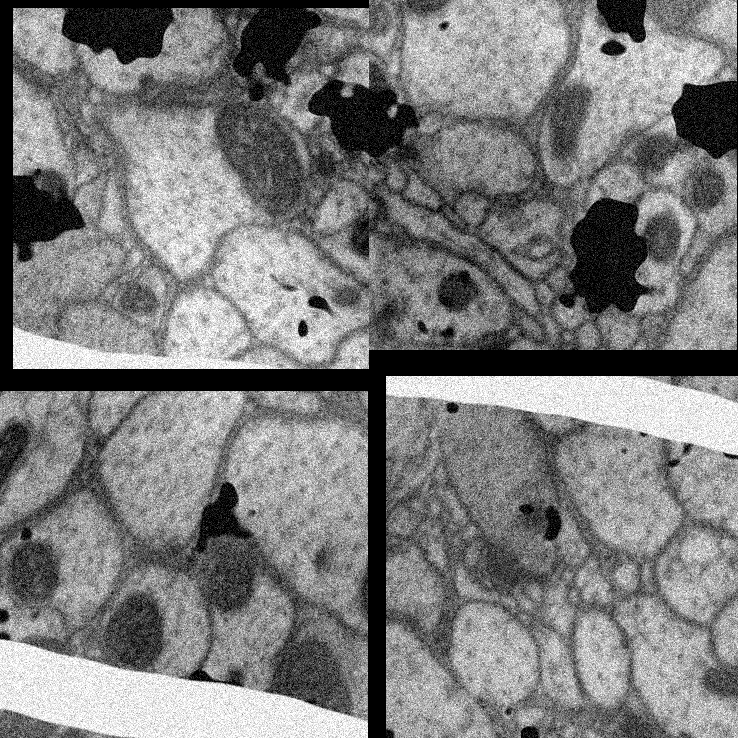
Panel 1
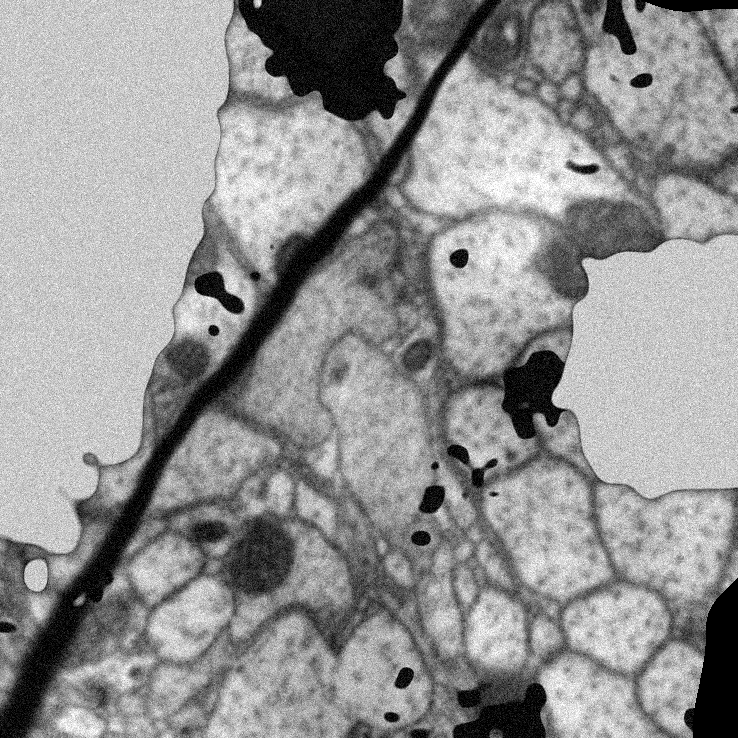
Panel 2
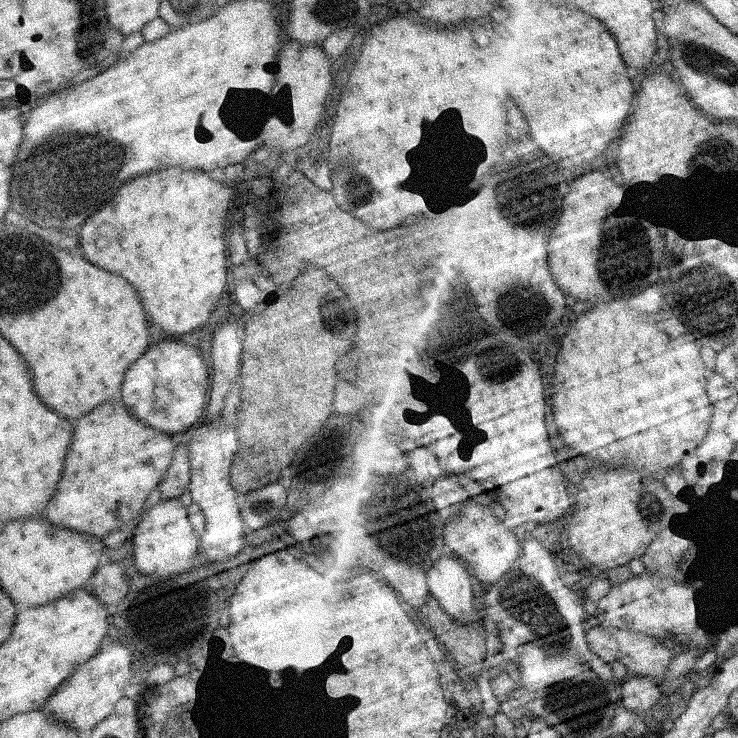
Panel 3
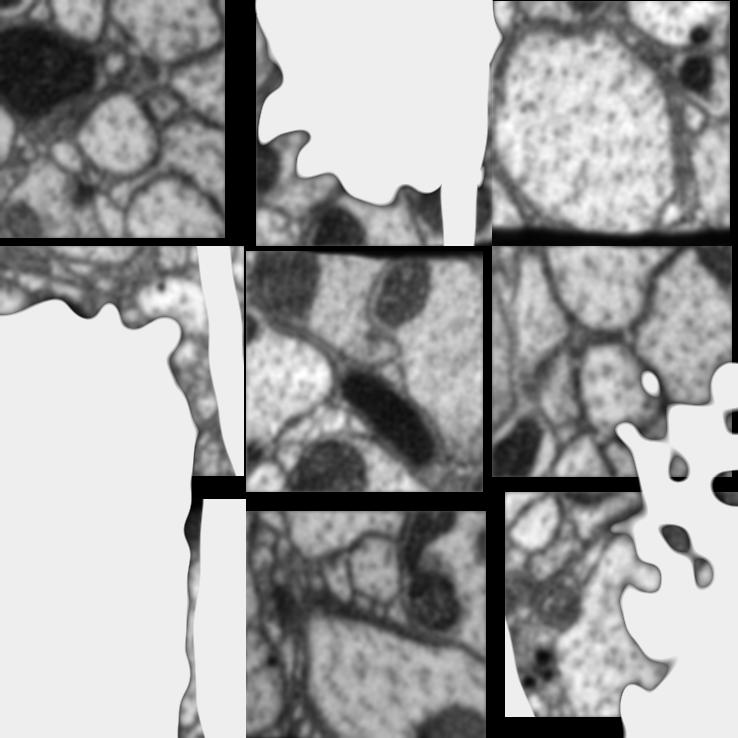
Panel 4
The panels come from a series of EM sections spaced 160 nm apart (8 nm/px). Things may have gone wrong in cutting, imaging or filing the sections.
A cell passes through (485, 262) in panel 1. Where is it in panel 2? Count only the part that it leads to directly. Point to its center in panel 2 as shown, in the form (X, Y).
(76, 722)

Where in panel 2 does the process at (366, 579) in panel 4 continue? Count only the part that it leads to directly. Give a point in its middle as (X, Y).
(555, 44)

